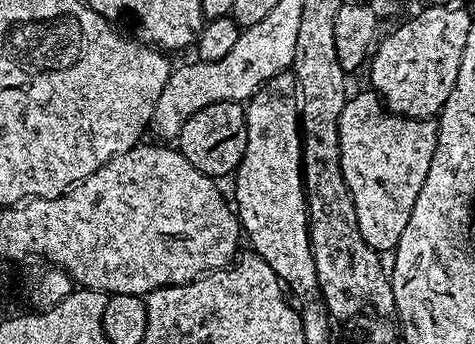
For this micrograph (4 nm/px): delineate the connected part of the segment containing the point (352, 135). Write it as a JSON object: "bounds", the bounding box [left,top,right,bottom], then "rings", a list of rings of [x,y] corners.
{"bounds":[338,92,437,251],"rings":[[[353,92],[346,107],[342,107],[342,119],[338,123],[342,175],[354,199],[354,211],[358,215],[362,239],[366,239],[366,243],[377,251],[392,251],[395,250],[398,239],[402,239],[402,231],[406,231],[410,211],[414,211],[414,199],[418,199],[418,191],[422,191],[422,183],[426,183],[426,171],[430,171],[430,159],[434,159],[437,122],[389,113],[375,92],[367,92]]]}

